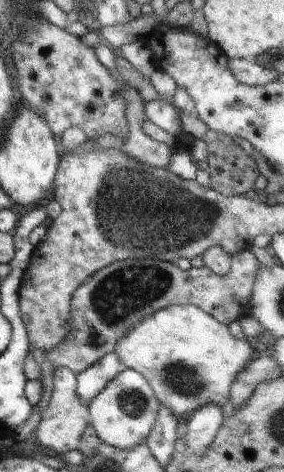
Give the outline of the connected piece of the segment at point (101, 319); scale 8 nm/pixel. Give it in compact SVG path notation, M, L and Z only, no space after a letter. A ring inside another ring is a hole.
M248 248L232 256L231 269L225 277L219 277L206 266L191 267L185 271L174 262L162 262L162 260L154 260L154 258L111 262L104 268L97 270L73 292L71 298L71 326L73 329L68 332L65 341L57 346L57 350L49 350L43 355L52 364L53 370L56 367L66 368L80 374L98 362L105 354L114 352L126 332L131 331L134 325L137 326L138 323L141 323L143 318L170 305L194 305L217 318L222 324L229 325L231 322L240 320L246 314L252 314L251 294L257 272L261 266L261 262Z

